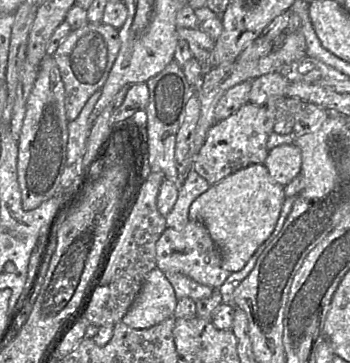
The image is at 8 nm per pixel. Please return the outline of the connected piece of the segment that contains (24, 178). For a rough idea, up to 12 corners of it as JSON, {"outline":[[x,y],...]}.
{"outline":[[40,63],[18,138],[22,208],[64,188],[68,123],[60,71]]}

